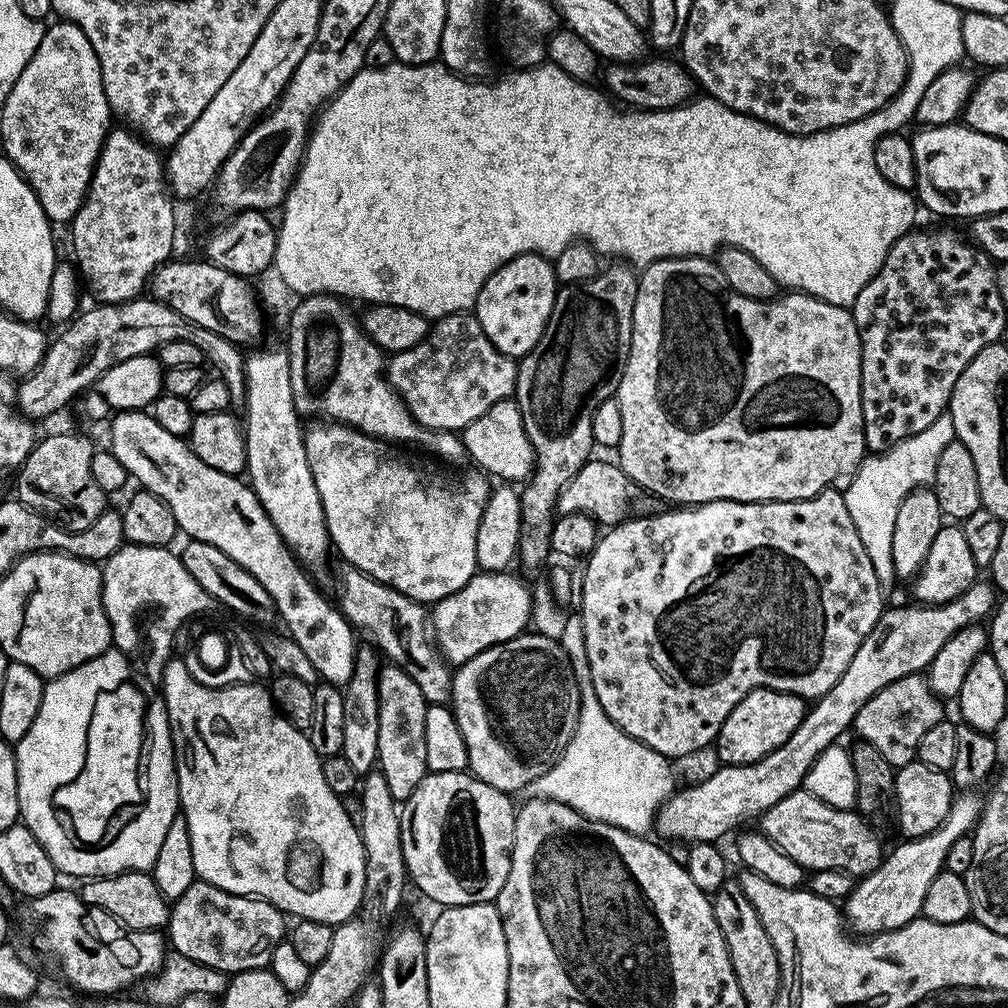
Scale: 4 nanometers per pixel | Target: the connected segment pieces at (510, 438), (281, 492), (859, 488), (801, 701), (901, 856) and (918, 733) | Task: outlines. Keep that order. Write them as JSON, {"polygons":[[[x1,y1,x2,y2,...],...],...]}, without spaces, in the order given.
{"polygons":[[[509,398,494,402,482,418,474,418,462,429,464,451,467,459,473,460,484,472,497,476,500,482,527,482,532,478,532,470,536,466,536,452,532,449,530,438,526,434,526,426,522,422,520,407,515,399]],[[264,348,261,352,249,355,244,362,244,381,246,394,242,401,244,416,242,424,244,430,244,445,248,451,248,466,246,469,250,487,255,490,258,502,266,510,270,522,278,530,278,534,288,544,297,560,305,566,320,564,330,553,328,526,322,498,318,498,318,486,314,486,314,474,310,470,310,462,304,445,305,429,300,428,302,417,294,406,294,390,290,386,290,362,287,351,276,348]],[[945,414,934,418,926,430,898,442,893,448,865,455,860,467,847,481,848,488,843,489,846,510,850,510,854,530,858,530,858,538,862,538,862,547,874,566,874,574,878,574,881,589,888,590,898,580,894,570,894,521,898,519,898,506,902,506,914,489,935,481,938,454,942,454,954,439,956,431,951,416]],[[755,688,722,722,720,732,714,741,716,756,721,765,725,764,749,764,762,759,770,750,782,746,794,730,802,722,806,711,806,701,803,696,797,696,795,692,776,692,772,688]],[[972,790,961,791,953,799,948,817,945,818,941,828,935,828,934,831,925,836,905,839,903,841,905,844,898,845,889,856,887,853,871,872,860,878,864,880,857,879,855,881,852,893,849,894,842,908,843,915,850,921,850,928,853,933,867,938,876,935,878,932,889,932,895,928,903,928,905,924,909,924,910,921,921,915,922,902,926,898,926,886,930,886,930,882,934,882,936,875,945,871,944,863,950,846,954,846,954,842,958,842,958,838,969,835,975,829,976,821,980,819,982,800,976,795,977,793]],[[923,675,898,678,898,682,890,682,862,710,858,710,854,732,857,732,863,743,874,746,886,762,890,762,893,768,901,768,903,764,910,764,916,759,916,747,922,742,922,734,930,730,938,721,945,719,946,712,942,705,941,697,932,693,927,679]]]}

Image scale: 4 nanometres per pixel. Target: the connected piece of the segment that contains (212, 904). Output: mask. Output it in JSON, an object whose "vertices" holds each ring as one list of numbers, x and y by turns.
{"vertices":[[198,878,192,883,190,890,186,890,186,894,182,894,182,898,171,905,166,940,172,952,182,954,202,966,210,966,225,974,249,972,271,965,272,951,286,940,284,920,286,921,285,913,279,912,268,900,255,896,239,896]]}

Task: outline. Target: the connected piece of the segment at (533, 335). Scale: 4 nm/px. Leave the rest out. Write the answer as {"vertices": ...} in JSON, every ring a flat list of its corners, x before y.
{"vertices":[[527,252,515,256,513,260,494,270,490,278,486,278,482,290,476,293,474,315,482,330,486,330,486,338,494,342,501,354,523,358,542,338,557,291,558,281,553,261,547,256]]}

